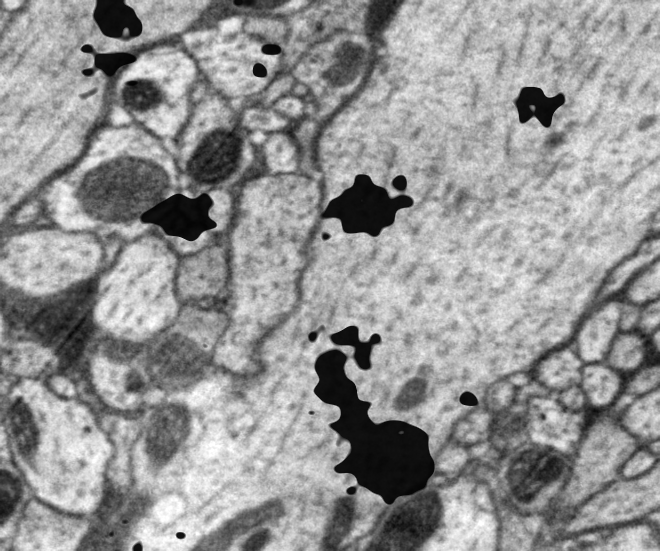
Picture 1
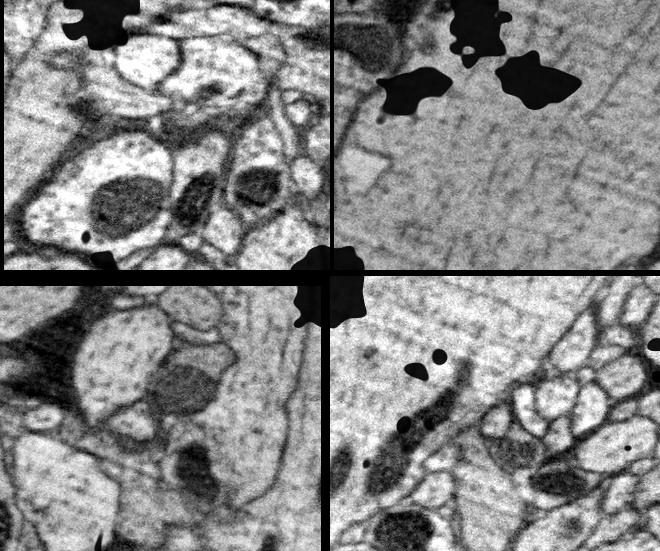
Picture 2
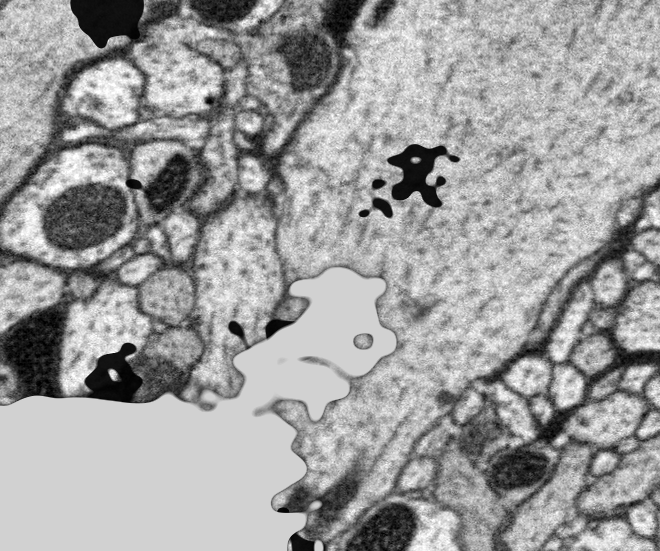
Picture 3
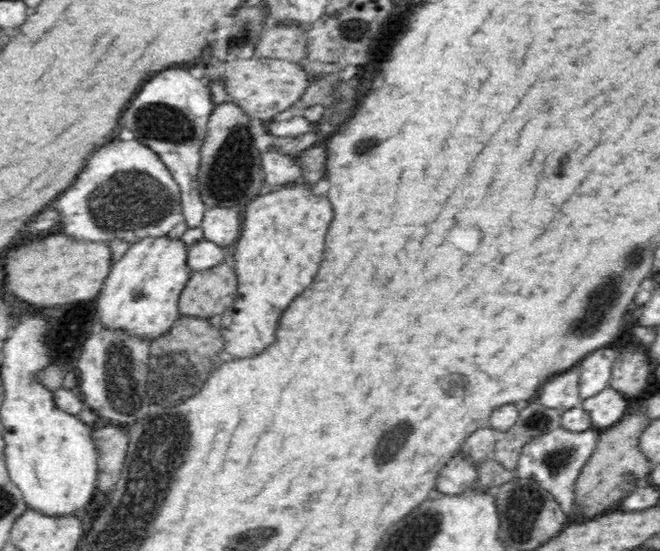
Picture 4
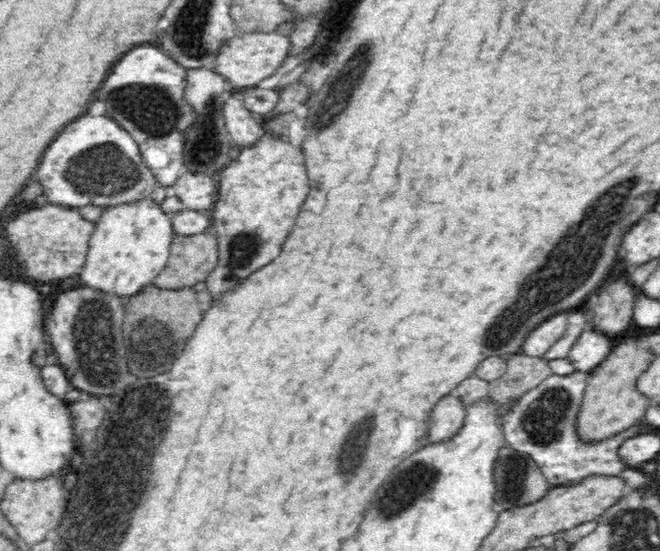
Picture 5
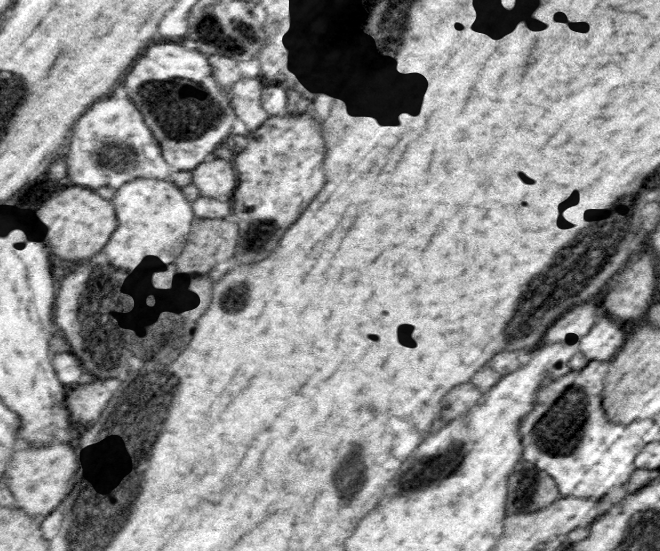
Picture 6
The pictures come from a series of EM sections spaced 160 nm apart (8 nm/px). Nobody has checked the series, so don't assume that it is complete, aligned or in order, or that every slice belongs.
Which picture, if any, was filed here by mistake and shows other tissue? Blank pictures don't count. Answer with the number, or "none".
none

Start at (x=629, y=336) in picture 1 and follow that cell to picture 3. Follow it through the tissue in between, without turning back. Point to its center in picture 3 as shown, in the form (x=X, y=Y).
(x=595, y=355)

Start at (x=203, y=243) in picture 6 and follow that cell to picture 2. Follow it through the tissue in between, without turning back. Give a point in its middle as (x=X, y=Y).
(x=185, y=300)

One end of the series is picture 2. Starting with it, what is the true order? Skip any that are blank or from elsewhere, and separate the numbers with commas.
2, 3, 1, 4, 5, 6

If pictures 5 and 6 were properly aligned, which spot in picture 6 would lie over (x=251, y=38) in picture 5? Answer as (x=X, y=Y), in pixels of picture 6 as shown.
(x=273, y=36)

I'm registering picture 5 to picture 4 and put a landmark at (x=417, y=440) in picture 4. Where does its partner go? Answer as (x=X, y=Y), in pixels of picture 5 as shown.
(x=404, y=406)

